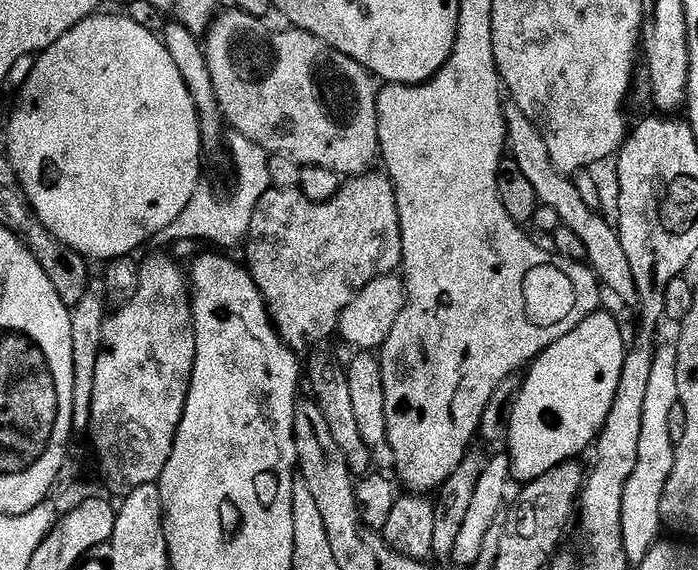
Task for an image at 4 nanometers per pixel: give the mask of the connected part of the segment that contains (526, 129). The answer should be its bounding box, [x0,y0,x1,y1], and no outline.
[504,103,639,305]

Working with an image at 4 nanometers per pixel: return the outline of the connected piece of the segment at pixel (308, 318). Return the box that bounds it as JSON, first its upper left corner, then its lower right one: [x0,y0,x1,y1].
[247,170,401,353]

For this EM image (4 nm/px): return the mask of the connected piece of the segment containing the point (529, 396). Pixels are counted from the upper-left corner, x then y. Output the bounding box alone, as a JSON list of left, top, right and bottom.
[506,310,626,482]

